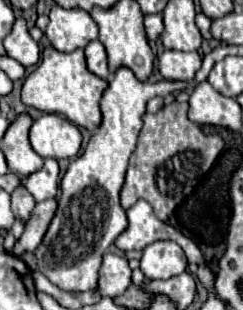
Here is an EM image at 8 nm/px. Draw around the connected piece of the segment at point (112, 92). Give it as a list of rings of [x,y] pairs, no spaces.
[[[120,67],[110,75],[108,87],[102,93],[100,111],[102,123],[92,135],[82,157],[70,163],[66,175],[62,177],[62,197],[58,199],[58,211],[44,235],[40,247],[36,249],[38,271],[44,273],[52,283],[64,291],[90,291],[98,285],[98,269],[104,251],[114,243],[114,239],[126,229],[128,219],[120,207],[118,195],[124,185],[124,175],[128,159],[136,147],[138,133],[142,129],[142,115],[146,113],[146,103],[156,95],[168,95],[192,87],[192,83],[160,81],[144,83],[128,67]]]

